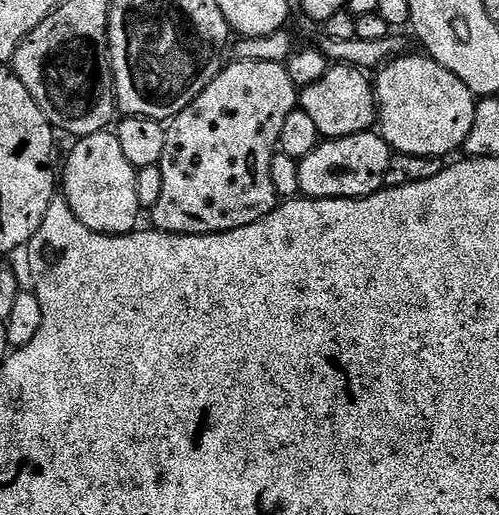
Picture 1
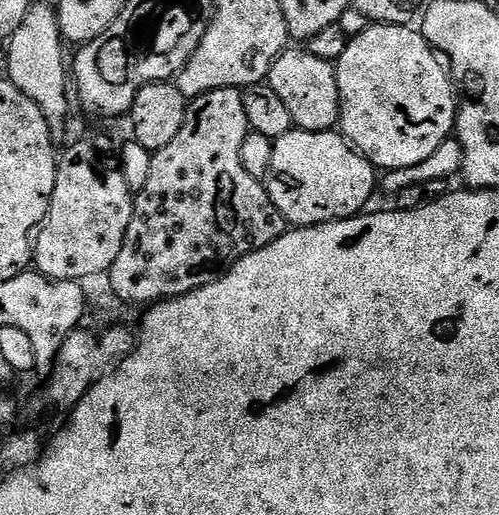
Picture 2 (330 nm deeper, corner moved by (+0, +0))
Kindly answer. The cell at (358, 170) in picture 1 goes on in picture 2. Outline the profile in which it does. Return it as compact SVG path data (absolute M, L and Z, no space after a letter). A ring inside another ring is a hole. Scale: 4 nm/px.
M293 130L274 141L274 158L270 158L266 187L268 197L289 225L325 224L359 216L369 207L368 199L378 188L378 169L339 131Z

